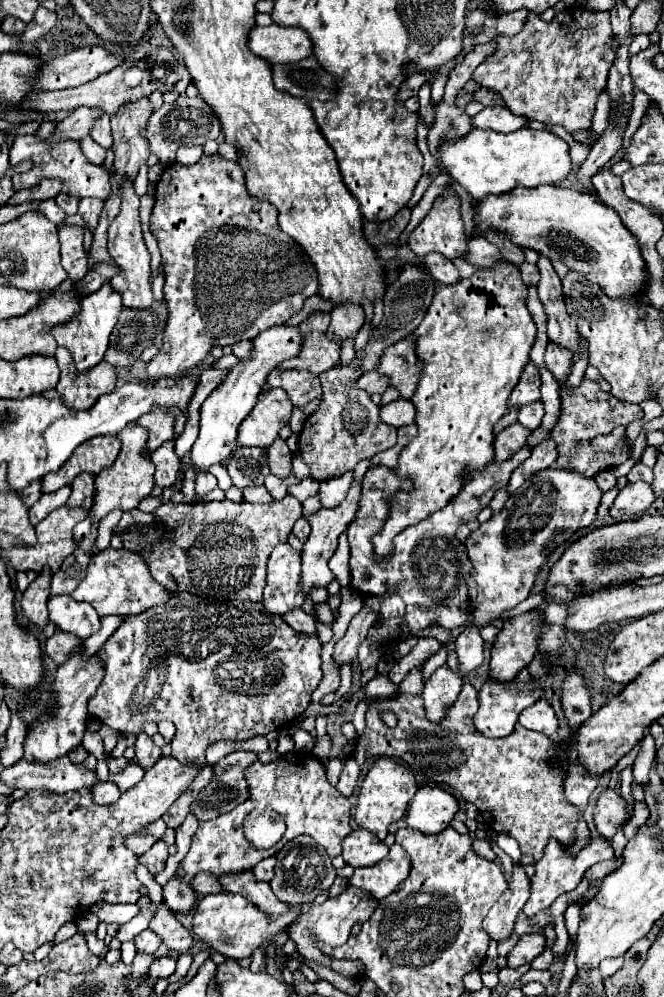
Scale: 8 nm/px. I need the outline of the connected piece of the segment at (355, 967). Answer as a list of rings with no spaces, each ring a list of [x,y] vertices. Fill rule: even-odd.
[[[347,886],[339,896],[335,898],[327,898],[321,906],[315,906],[315,908],[309,908],[305,914],[301,914],[289,928],[287,928],[287,934],[289,938],[297,944],[297,952],[307,958],[307,960],[315,960],[323,966],[331,966],[335,972],[347,976],[347,978],[353,978],[353,980],[359,980],[363,976],[363,964],[359,960],[333,960],[329,956],[325,956],[323,952],[319,952],[319,948],[313,944],[311,940],[311,934],[317,934],[321,942],[325,944],[331,944],[331,946],[341,946],[347,942],[349,934],[351,934],[351,928],[355,924],[363,924],[369,920],[369,916],[375,912],[377,908],[377,900],[373,900],[373,896],[365,890],[359,890],[359,888],[353,888],[353,886]]]

